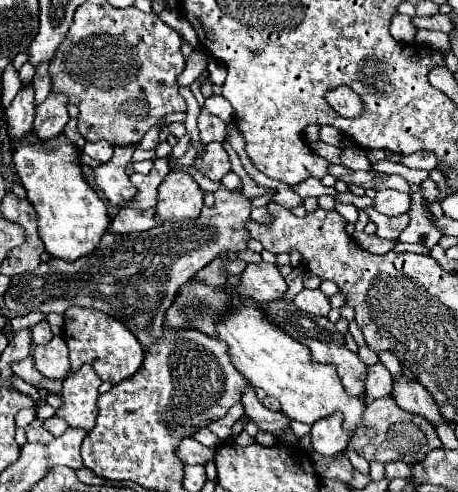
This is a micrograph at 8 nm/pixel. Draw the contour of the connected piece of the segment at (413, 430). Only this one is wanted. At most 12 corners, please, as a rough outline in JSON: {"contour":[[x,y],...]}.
{"contour":[[388,395],[368,403],[346,451],[418,463],[436,429]]}

